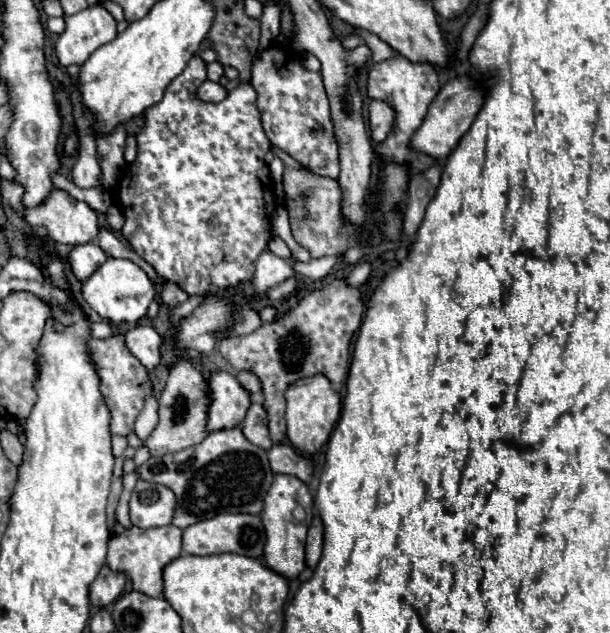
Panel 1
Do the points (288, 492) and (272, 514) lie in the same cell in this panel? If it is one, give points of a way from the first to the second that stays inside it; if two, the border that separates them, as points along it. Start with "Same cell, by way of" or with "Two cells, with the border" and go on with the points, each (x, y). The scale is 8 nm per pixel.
Same cell, by way of (279, 487), (273, 494)

